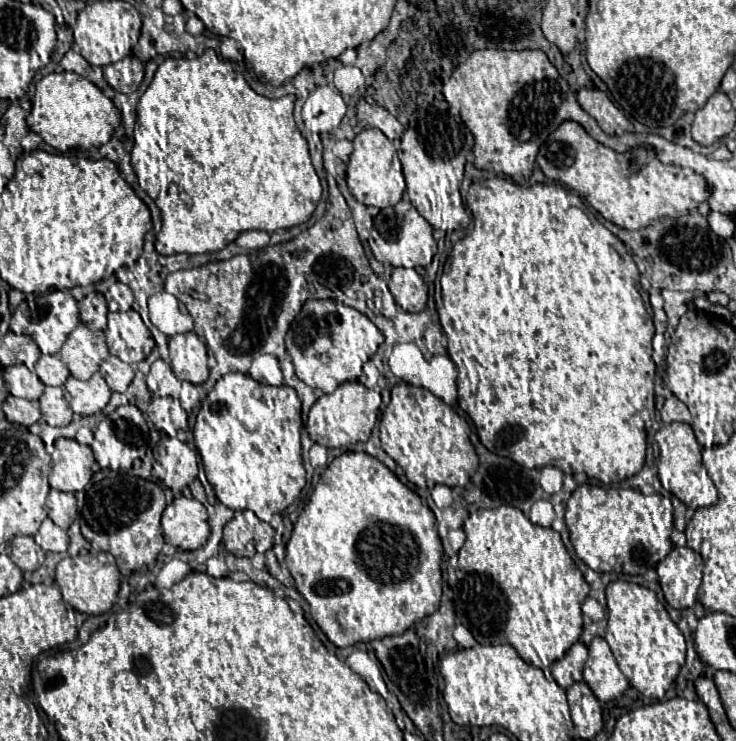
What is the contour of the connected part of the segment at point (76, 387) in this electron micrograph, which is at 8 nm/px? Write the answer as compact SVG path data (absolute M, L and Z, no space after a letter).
M99 372L93 374L87 382L69 376L65 382L65 388L71 394L73 412L81 416L91 416L101 412L111 398L111 390Z

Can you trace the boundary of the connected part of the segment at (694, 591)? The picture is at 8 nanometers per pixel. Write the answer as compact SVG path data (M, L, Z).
M675 546L657 564L659 584L669 606L683 610L695 604L701 586L703 567L701 556L687 546Z

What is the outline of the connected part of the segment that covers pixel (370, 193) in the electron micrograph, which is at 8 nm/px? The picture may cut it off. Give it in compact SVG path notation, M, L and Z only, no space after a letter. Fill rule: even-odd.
M365 128L353 138L353 152L347 164L347 186L351 194L365 206L375 208L387 208L395 206L403 192L405 192L405 180L403 180L402 165L397 158L397 150L383 132L377 128Z

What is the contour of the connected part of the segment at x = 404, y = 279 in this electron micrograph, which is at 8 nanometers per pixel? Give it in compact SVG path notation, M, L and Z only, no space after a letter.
M393 268L389 290L405 312L421 312L427 304L427 286L411 268Z

